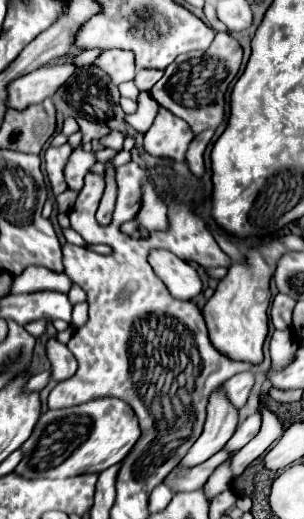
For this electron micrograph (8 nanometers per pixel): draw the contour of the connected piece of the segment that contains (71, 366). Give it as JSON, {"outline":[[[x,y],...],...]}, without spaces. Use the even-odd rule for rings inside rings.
{"outline":[[[50,338],[46,342],[46,358],[50,362],[52,380],[56,380],[56,382],[62,382],[62,380],[70,378],[76,372],[76,360],[74,360],[74,356],[56,338]]]}

